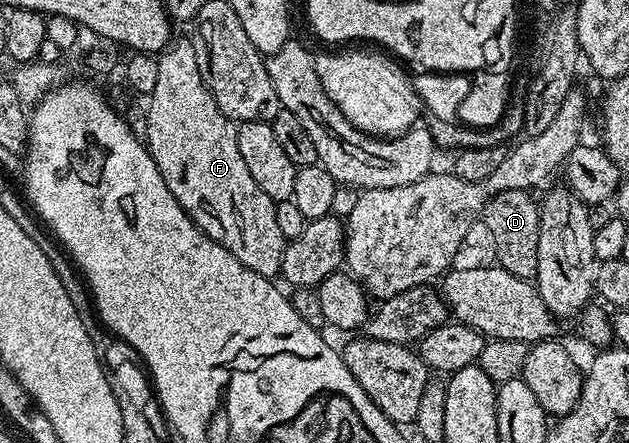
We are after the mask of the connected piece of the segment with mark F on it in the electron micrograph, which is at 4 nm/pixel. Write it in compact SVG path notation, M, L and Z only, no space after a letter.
M173 39L168 42L168 46L160 50L156 57L156 62L158 63L158 80L154 82L154 91L147 98L148 137L146 136L146 144L148 151L151 153L154 163L158 167L158 171L162 175L166 187L170 187L174 199L178 199L178 203L190 215L192 222L194 222L207 237L214 239L214 243L226 247L226 251L230 251L230 255L234 255L234 259L238 259L238 263L250 267L250 271L254 271L258 275L262 275L269 279L275 278L282 267L284 246L286 244L286 239L282 235L282 230L278 227L276 202L270 199L270 195L266 195L266 191L262 191L262 187L258 187L258 183L254 183L254 178L250 176L250 171L246 171L246 163L242 159L242 151L238 151L238 139L236 138L237 126L229 121L227 115L218 107L218 103L214 103L214 95L208 90L206 77L202 72L201 58L200 61L196 58L197 46L195 44L193 45L194 46L188 41Z

